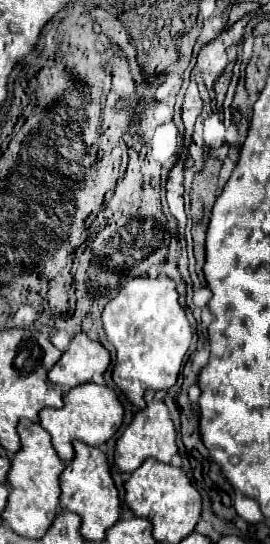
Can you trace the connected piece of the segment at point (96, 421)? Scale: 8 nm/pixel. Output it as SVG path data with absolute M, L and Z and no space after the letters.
M94 382L80 384L64 394L64 408L44 408L40 412L40 426L44 426L46 432L52 436L52 446L56 448L58 456L64 462L70 462L74 458L74 440L82 440L90 446L100 446L106 440L110 440L124 420L124 406L118 400L116 392L108 386L98 386Z

